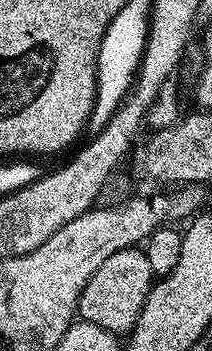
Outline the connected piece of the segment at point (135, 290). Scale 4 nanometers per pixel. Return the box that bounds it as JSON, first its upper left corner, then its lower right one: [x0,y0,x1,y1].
[77,247,155,334]

